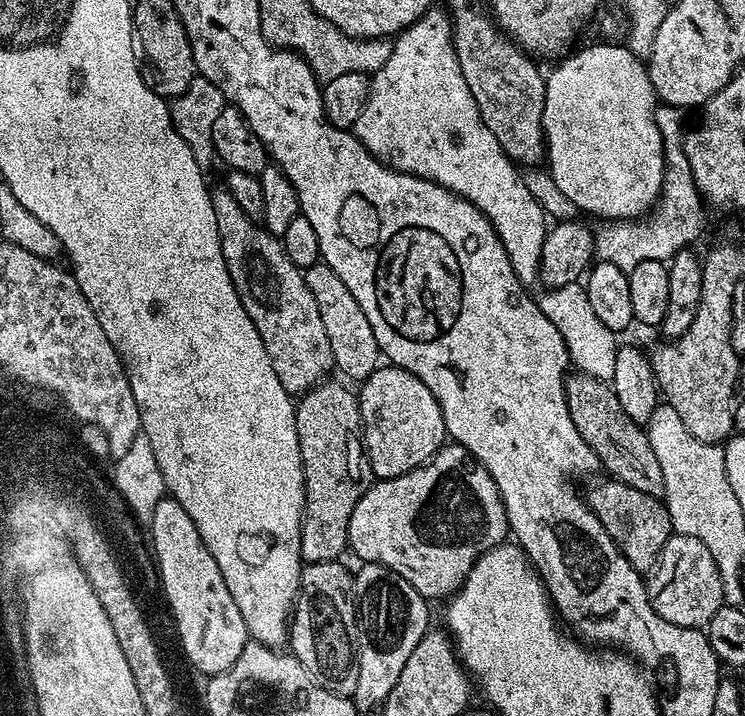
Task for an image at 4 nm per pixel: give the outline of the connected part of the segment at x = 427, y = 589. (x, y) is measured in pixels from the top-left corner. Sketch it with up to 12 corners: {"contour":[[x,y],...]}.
{"contour":[[448,442],[369,483],[348,548],[448,598],[505,543],[494,478]]}

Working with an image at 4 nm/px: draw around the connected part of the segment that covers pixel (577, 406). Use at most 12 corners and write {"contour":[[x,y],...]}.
{"contour":[[573,371],[570,418],[601,469],[663,497],[648,433],[611,383]]}

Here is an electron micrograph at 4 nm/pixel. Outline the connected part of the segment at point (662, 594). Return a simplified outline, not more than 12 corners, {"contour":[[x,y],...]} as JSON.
{"contour":[[669,538],[652,578],[652,609],[707,629],[725,605],[714,554]]}

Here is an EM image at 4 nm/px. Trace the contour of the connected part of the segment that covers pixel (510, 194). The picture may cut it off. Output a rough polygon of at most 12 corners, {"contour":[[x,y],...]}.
{"contour":[[447,11],[392,40],[354,134],[469,200],[521,284],[544,208],[462,78]]}

